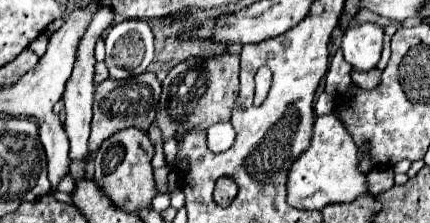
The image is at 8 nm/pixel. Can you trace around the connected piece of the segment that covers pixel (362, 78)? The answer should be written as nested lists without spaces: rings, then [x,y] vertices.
[[[374,68],[368,72],[351,71],[351,78],[355,85],[365,90],[372,90],[378,86],[382,70]]]

